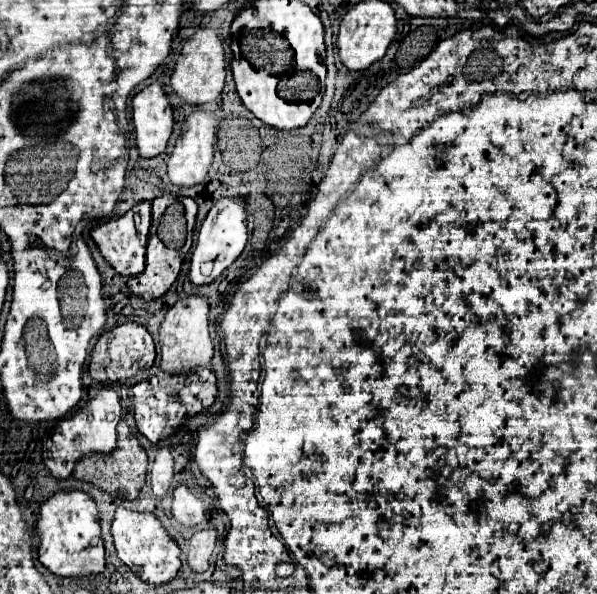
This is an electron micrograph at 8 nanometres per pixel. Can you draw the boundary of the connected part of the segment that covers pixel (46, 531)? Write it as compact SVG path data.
M80 489L54 491L46 501L42 501L38 505L38 511L36 511L36 535L40 539L38 561L44 567L48 567L54 575L58 575L58 577L84 577L84 575L104 571L106 561L104 561L104 545L102 545L102 539L100 539L98 511L96 511L94 499L88 493L84 493Z

